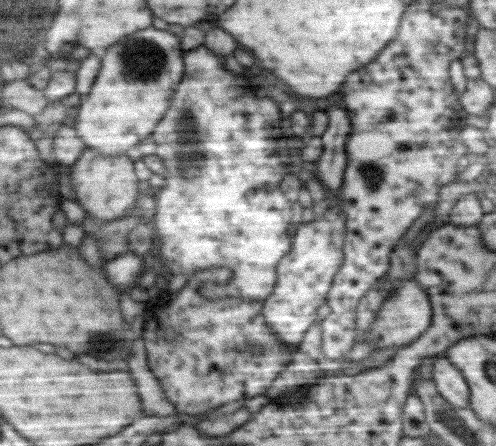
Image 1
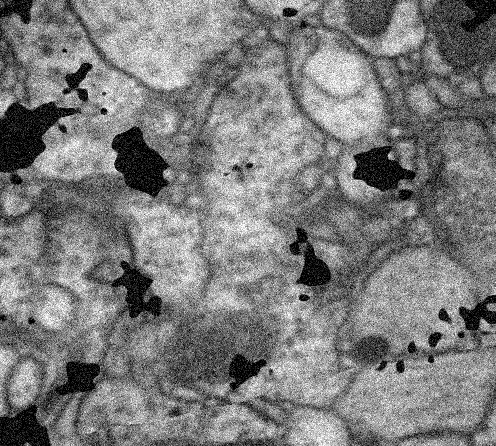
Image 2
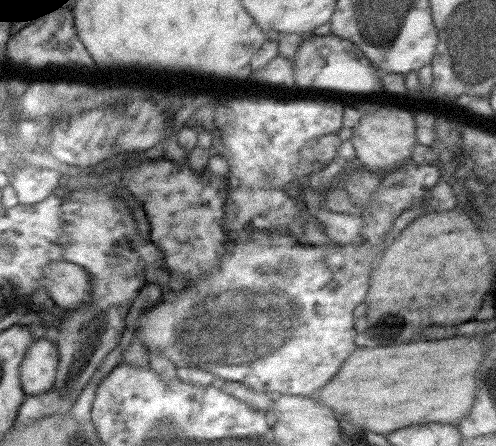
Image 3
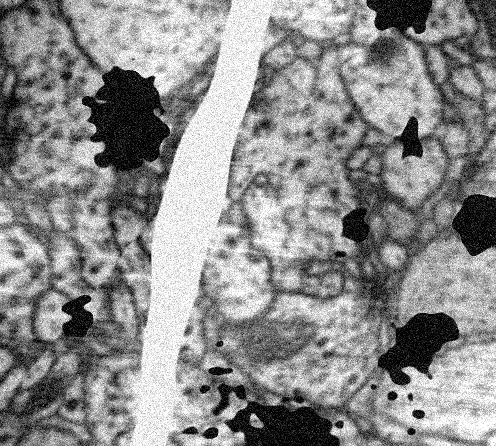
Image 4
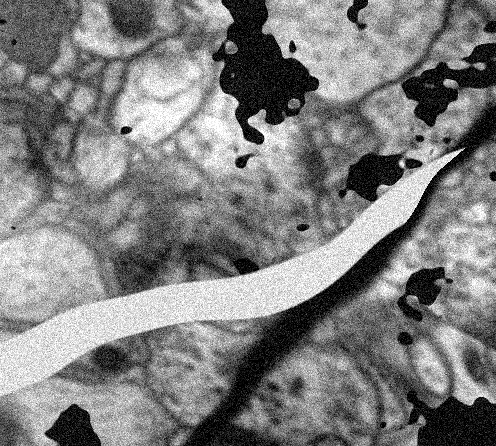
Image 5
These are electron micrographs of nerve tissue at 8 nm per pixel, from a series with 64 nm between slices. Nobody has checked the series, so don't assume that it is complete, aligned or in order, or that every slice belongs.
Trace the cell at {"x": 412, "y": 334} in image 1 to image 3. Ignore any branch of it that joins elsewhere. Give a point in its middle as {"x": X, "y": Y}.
{"x": 67, "y": 283}

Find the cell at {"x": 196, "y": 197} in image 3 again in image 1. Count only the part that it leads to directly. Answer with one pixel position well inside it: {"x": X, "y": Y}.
{"x": 291, "y": 308}

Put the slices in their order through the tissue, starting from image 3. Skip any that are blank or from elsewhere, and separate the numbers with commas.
3, 2, 5, 4, 1

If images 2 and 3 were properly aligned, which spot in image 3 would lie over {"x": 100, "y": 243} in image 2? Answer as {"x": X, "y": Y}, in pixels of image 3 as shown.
{"x": 117, "y": 221}

